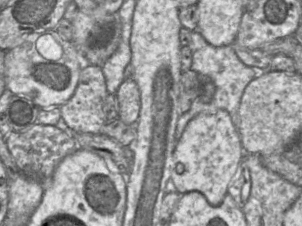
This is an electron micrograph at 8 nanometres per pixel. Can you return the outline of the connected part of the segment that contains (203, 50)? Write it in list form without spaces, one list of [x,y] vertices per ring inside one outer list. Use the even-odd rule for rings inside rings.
[[[198,31],[192,32],[189,49],[192,52],[191,70],[195,71],[203,79],[210,80],[215,86],[215,92],[211,101],[208,103],[203,102],[200,98],[195,99],[189,110],[179,117],[175,131],[176,141],[181,138],[186,125],[193,118],[199,114],[213,113],[217,110],[226,110],[231,117],[233,125],[239,132],[239,106],[246,86],[255,78],[261,77],[265,72],[271,70],[246,66],[236,55],[232,45],[221,47],[211,46]]]

